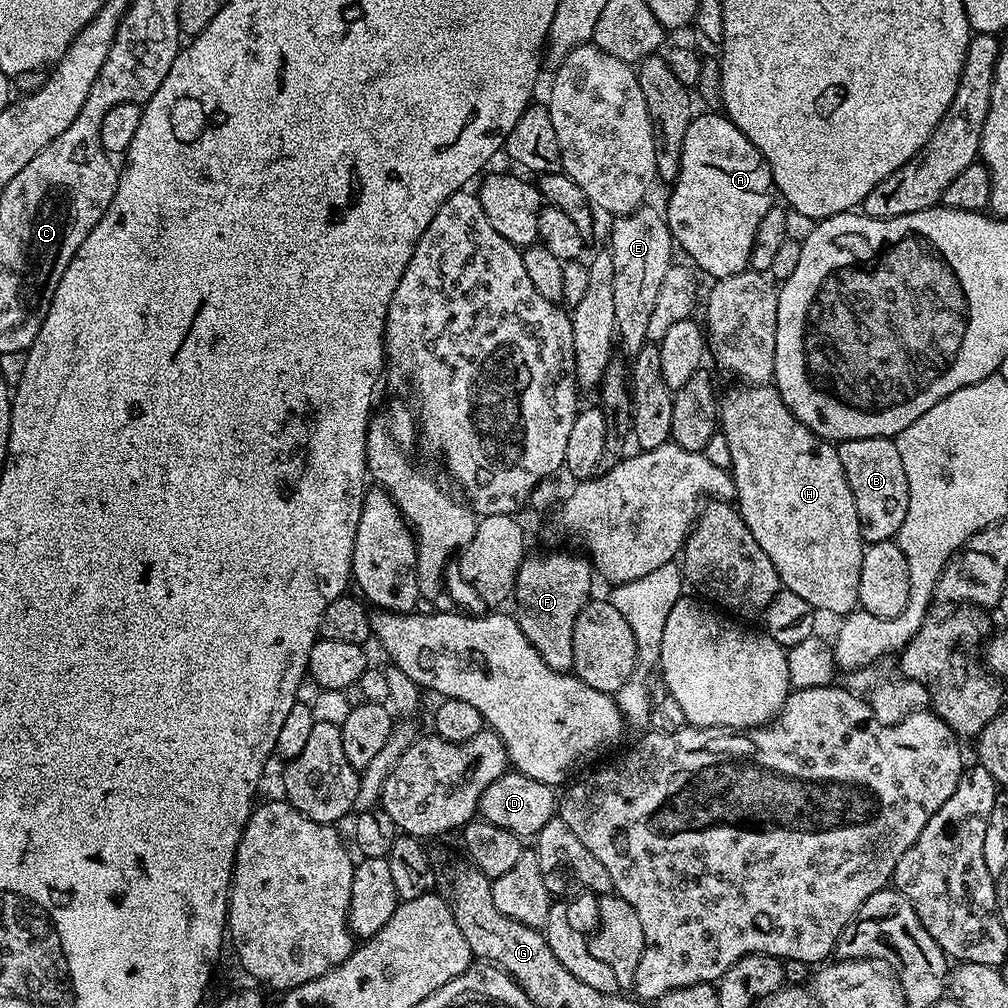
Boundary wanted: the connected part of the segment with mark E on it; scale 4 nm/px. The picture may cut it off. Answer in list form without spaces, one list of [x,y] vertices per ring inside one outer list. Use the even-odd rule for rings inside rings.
[[[641,206],[627,216],[615,217],[612,224],[612,245],[610,251],[614,264],[614,318],[615,333],[619,343],[624,346],[623,355],[631,358],[648,340],[650,313],[654,310],[654,301],[658,290],[662,290],[662,278],[666,270],[674,263],[674,241],[668,221],[656,208]]]

